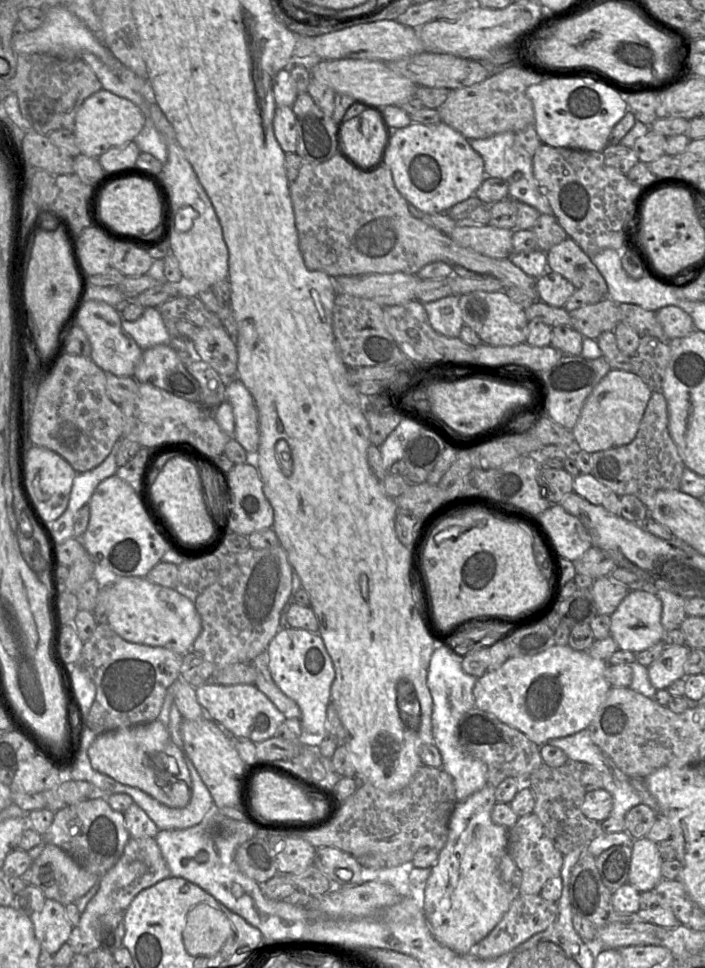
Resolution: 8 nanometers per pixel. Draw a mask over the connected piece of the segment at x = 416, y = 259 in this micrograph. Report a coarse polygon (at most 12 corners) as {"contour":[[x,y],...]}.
{"contour":[[303,163],[290,195],[300,251],[332,278],[497,278],[537,298],[510,259],[415,218],[387,166]]}

